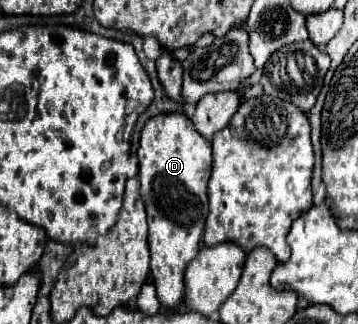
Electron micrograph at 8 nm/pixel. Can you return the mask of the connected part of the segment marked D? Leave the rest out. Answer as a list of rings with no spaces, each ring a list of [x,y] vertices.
[[[178,112],[158,114],[146,120],[142,134],[140,134],[140,146],[138,146],[138,166],[140,166],[140,194],[146,204],[148,212],[148,248],[152,254],[150,270],[154,278],[154,286],[158,292],[158,300],[164,308],[176,308],[184,302],[184,270],[186,264],[198,254],[204,222],[208,216],[208,196],[206,196],[206,184],[212,170],[212,148],[208,140],[202,140],[194,124]]]

